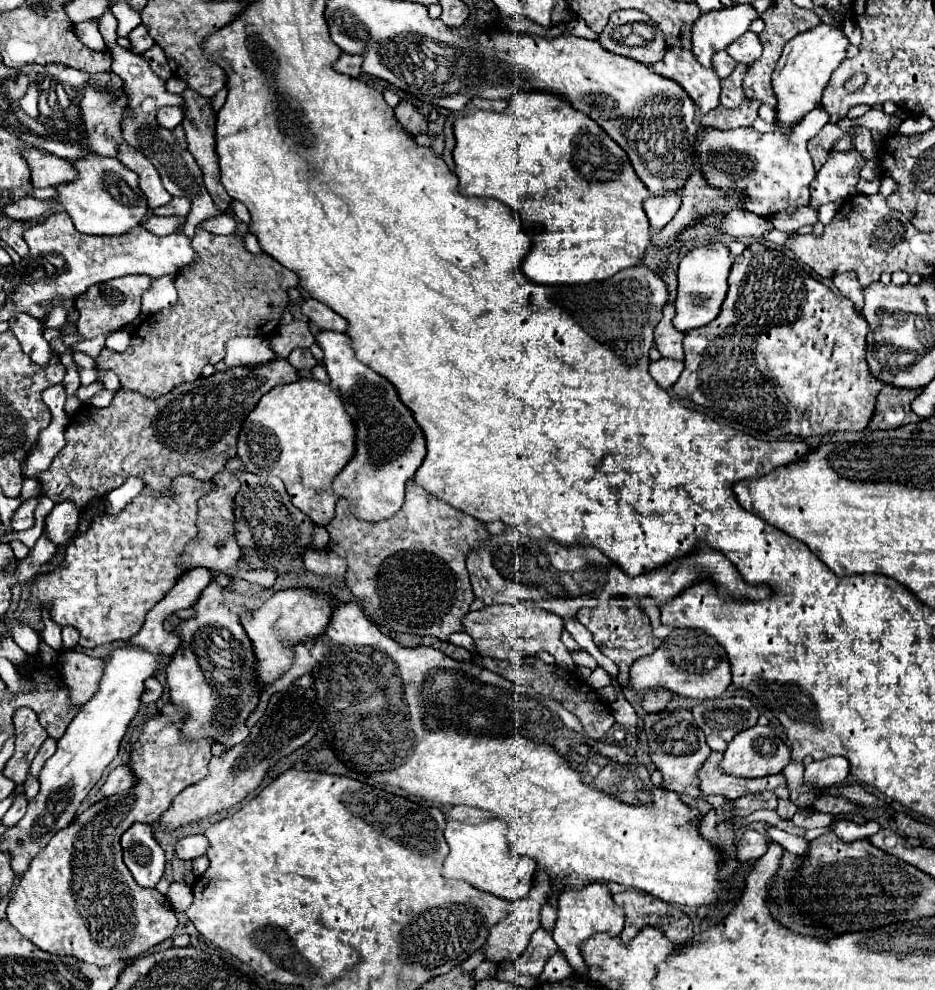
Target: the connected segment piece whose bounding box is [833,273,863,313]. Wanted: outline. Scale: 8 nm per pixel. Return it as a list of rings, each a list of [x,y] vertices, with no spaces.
[[[841,273],[841,275],[833,277],[833,283],[835,283],[839,295],[853,301],[853,307],[861,313],[861,309],[863,309],[863,287],[859,285],[857,275],[855,273]]]

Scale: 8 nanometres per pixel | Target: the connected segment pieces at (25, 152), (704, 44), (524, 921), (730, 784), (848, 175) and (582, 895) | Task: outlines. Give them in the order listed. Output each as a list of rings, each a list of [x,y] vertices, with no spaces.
[[[21,149],[21,155],[25,157],[29,171],[31,171],[31,183],[33,187],[51,187],[57,183],[69,183],[77,177],[77,171],[69,161],[43,153],[39,149]]]
[[[733,5],[729,9],[715,9],[713,13],[701,13],[691,33],[693,55],[703,67],[711,69],[713,53],[741,37],[749,29],[749,23],[757,17],[759,15],[751,5]]]
[[[539,869],[535,875],[535,885],[529,891],[529,895],[521,901],[515,903],[515,909],[497,925],[491,927],[489,939],[483,947],[485,951],[485,961],[493,961],[493,963],[513,963],[517,957],[521,957],[521,953],[527,949],[531,935],[539,929],[539,921],[541,921],[541,907],[545,903],[545,895],[549,891],[549,877]]]
[[[711,751],[707,761],[697,771],[699,789],[703,793],[717,793],[729,801],[735,801],[745,793],[761,793],[761,791],[773,791],[777,787],[785,787],[785,777],[781,773],[773,777],[761,777],[761,779],[741,779],[741,777],[725,775],[719,771],[721,757],[723,753]]]
[[[833,151],[827,163],[823,165],[823,169],[813,179],[809,205],[817,209],[825,203],[831,203],[831,201],[839,203],[853,197],[853,193],[857,193],[855,185],[863,165],[865,165],[865,159],[857,151],[851,151],[851,153]]]
[[[589,883],[583,889],[571,889],[571,891],[563,891],[557,895],[557,907],[559,907],[559,917],[553,929],[553,939],[557,943],[557,947],[563,951],[563,955],[567,957],[567,961],[571,963],[573,971],[585,973],[585,961],[581,957],[579,951],[579,943],[585,941],[587,937],[605,931],[609,935],[619,935],[623,931],[623,923],[625,923],[625,913],[621,907],[617,907],[611,899],[609,887],[605,883]]]

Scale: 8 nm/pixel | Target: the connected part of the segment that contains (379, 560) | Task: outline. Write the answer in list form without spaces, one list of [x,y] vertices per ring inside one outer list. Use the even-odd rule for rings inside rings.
[[[409,479],[405,503],[391,519],[383,519],[379,523],[361,521],[353,515],[351,503],[347,499],[339,499],[335,517],[327,525],[327,531],[331,537],[329,549],[343,557],[349,565],[345,573],[345,583],[373,623],[387,631],[431,635],[443,641],[447,641],[451,633],[463,631],[461,619],[469,613],[469,605],[475,599],[469,573],[465,569],[465,557],[489,535],[481,521],[455,511],[451,505],[425,493],[425,489],[419,489],[415,481]]]

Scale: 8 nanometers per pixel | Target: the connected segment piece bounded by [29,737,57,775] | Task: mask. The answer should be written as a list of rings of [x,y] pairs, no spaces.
[[[49,737],[49,739],[45,739],[45,743],[41,745],[41,749],[39,749],[39,753],[37,753],[37,757],[33,759],[33,763],[31,763],[31,769],[29,769],[29,773],[31,775],[39,775],[39,771],[41,771],[41,765],[55,753],[55,747],[57,747],[57,739],[53,739],[53,737]]]

